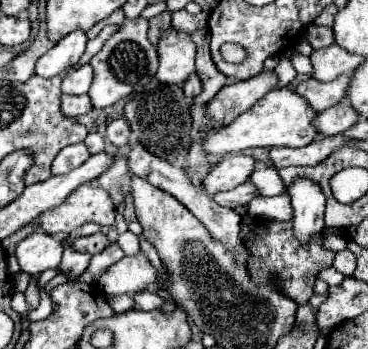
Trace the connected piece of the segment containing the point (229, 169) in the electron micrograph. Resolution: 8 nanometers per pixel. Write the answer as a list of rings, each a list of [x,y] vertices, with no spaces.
[[[233,156],[223,158],[211,174],[205,178],[205,194],[213,196],[223,190],[231,190],[243,182],[247,182],[257,168],[257,160],[251,156]]]

